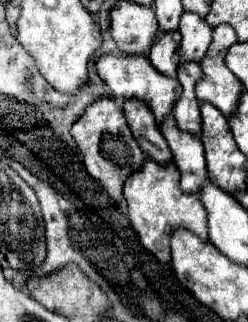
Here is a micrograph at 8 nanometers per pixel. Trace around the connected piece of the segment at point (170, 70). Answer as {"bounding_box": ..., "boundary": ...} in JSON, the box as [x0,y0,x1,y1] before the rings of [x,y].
{"bounding_box":[149,31,181,79],"boundary":[[[159,31],[153,45],[151,45],[149,61],[159,73],[163,73],[171,79],[177,79],[177,67],[181,61],[181,57],[179,57],[179,31],[173,31],[173,33]]]}

